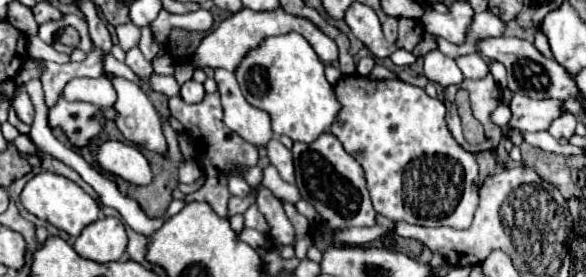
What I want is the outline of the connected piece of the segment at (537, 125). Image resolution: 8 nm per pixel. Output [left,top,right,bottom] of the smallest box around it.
[501,94,563,146]

